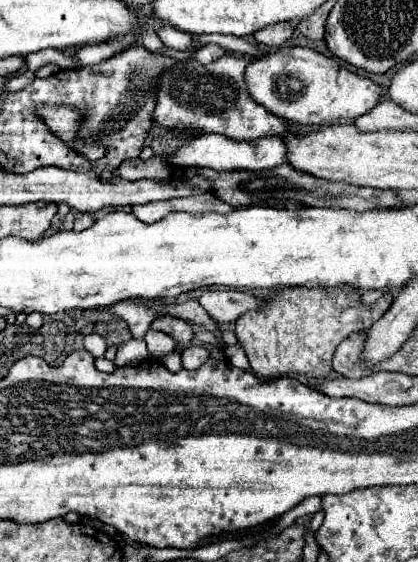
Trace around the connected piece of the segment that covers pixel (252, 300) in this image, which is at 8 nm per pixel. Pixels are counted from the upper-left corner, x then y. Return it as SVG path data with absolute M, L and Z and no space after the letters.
M204 291L198 303L220 325L234 323L242 313L260 307L260 297L242 291Z

